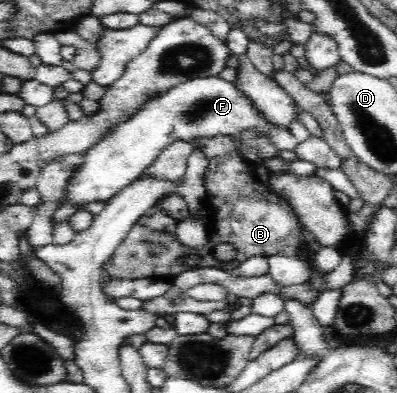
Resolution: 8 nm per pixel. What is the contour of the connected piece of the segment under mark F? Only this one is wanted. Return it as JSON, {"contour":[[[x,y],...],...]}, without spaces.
{"contour":[[[218,75],[180,82],[168,92],[152,96],[142,105],[143,108],[128,123],[115,127],[108,136],[84,152],[82,164],[78,164],[78,168],[70,174],[68,192],[60,206],[68,202],[84,206],[91,202],[109,201],[122,188],[140,179],[142,172],[152,166],[160,152],[177,140],[193,141],[198,137],[218,135],[236,137],[244,131],[256,131],[268,135],[280,150],[292,151],[299,143],[288,128],[270,125],[235,83]]]}

